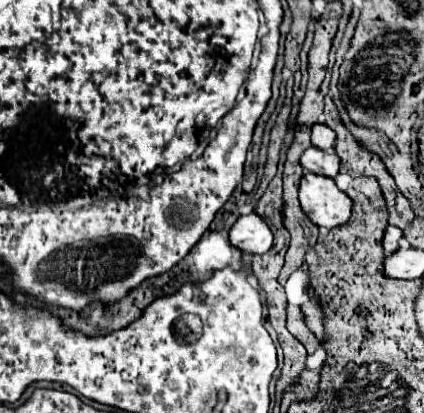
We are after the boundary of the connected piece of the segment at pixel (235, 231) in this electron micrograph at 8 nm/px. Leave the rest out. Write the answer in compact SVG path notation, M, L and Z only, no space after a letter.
M258 213L240 215L230 229L230 243L246 253L266 253L272 247L274 235Z

